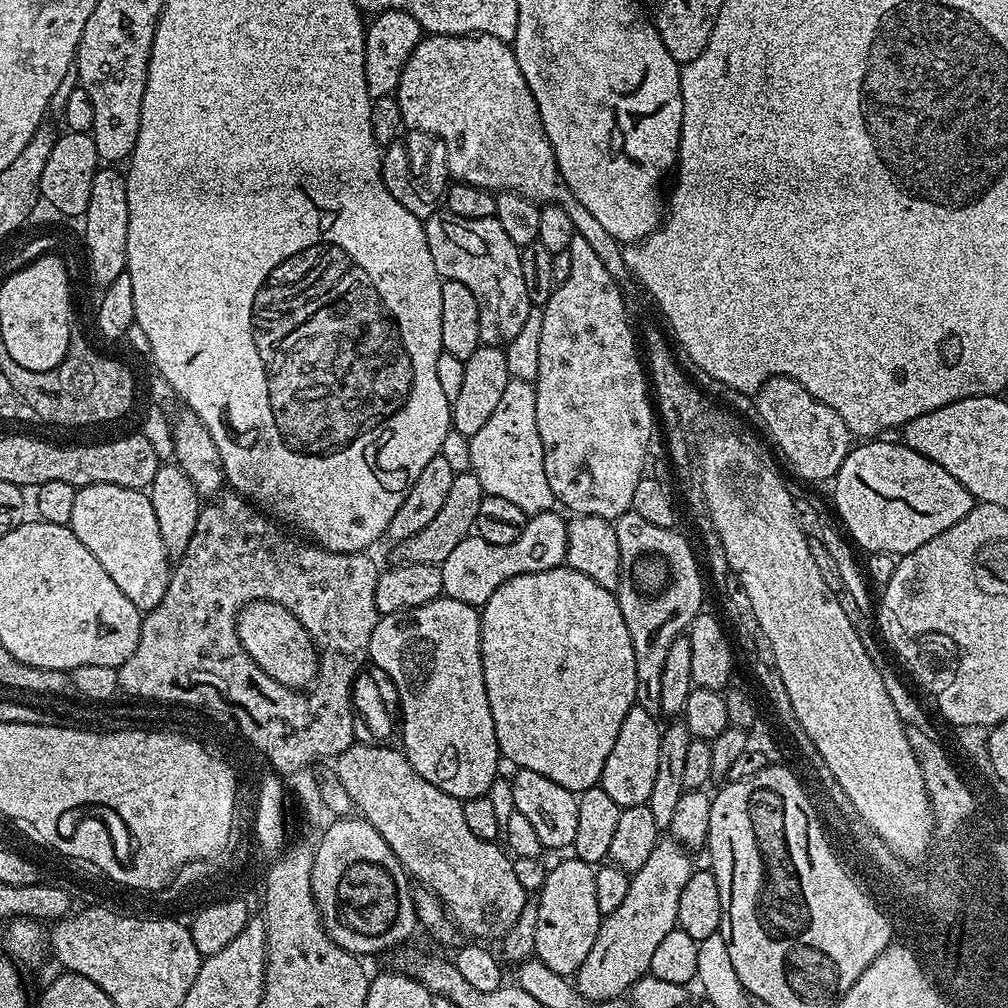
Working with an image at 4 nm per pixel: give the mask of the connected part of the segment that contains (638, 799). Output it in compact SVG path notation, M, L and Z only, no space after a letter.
M633 706L622 722L622 730L618 730L618 738L615 739L614 747L603 767L600 786L622 810L647 803L652 792L658 770L658 750L662 735L661 725L656 723L657 717L646 714L646 710L639 706Z

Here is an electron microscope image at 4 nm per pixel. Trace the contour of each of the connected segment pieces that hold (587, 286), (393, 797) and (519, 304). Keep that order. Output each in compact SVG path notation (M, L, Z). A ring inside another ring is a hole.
M575 236L571 239L568 247L570 254L570 277L566 282L559 284L553 289L550 298L543 305L542 331L540 335L539 355L538 355L538 374L535 378L535 413L537 415L538 434L542 439L543 466L546 471L546 480L550 485L553 497L560 501L570 510L573 515L596 516L615 521L622 514L631 511L634 498L635 487L643 479L654 432L654 422L656 423L656 412L650 395L650 388L646 370L640 355L638 342L634 340L632 328L628 322L626 306L624 304L623 289L614 282L614 278L607 273L606 266L602 263L602 258L594 251L594 246L586 241L586 238Z
M357 742L335 757L334 775L346 786L346 794L350 794L353 809L366 821L382 838L386 838L386 846L394 850L398 862L405 872L417 885L433 892L452 918L461 933L469 932L469 937L480 942L499 941L505 937L522 913L522 908L529 900L530 894L522 890L518 877L514 875L513 857L499 843L483 841L474 836L473 831L466 826L463 813L463 803L455 800L450 794L438 790L414 766L410 766L403 751L383 748L380 744L363 744Z
M437 210L423 221L424 233L426 234L426 246L430 246L430 258L434 258L434 270L438 270L438 274L444 280L453 280L454 282L462 282L462 286L466 286L466 290L470 290L470 294L474 294L474 302L478 302L478 314L480 315L480 342L481 345L494 344L497 346L505 346L519 334L522 326L525 325L526 316L530 313L533 305L528 300L526 294L526 282L522 278L522 262L520 261L520 249L514 242L510 242L510 237L506 234L506 230L502 230L502 222L498 222L495 216L490 218L460 218L458 214L447 210Z

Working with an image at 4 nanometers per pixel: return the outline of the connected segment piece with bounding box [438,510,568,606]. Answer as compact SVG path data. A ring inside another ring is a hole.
M553 510L530 516L522 534L518 534L510 546L494 546L494 542L486 542L486 538L475 534L458 542L458 547L449 554L446 562L438 566L442 574L443 595L458 602L482 606L490 594L510 578L561 567L568 559L568 520L560 517L558 512Z

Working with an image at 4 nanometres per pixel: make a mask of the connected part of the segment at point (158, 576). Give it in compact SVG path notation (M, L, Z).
M87 484L77 491L74 498L74 518L70 527L82 546L86 546L86 550L90 550L90 554L102 562L102 567L106 569L106 574L110 574L110 578L114 578L118 590L122 590L122 594L126 594L126 598L130 598L130 602L134 602L141 613L150 611L162 602L170 575L170 557L166 546L162 546L158 517L154 514L152 499L147 491L113 484Z

